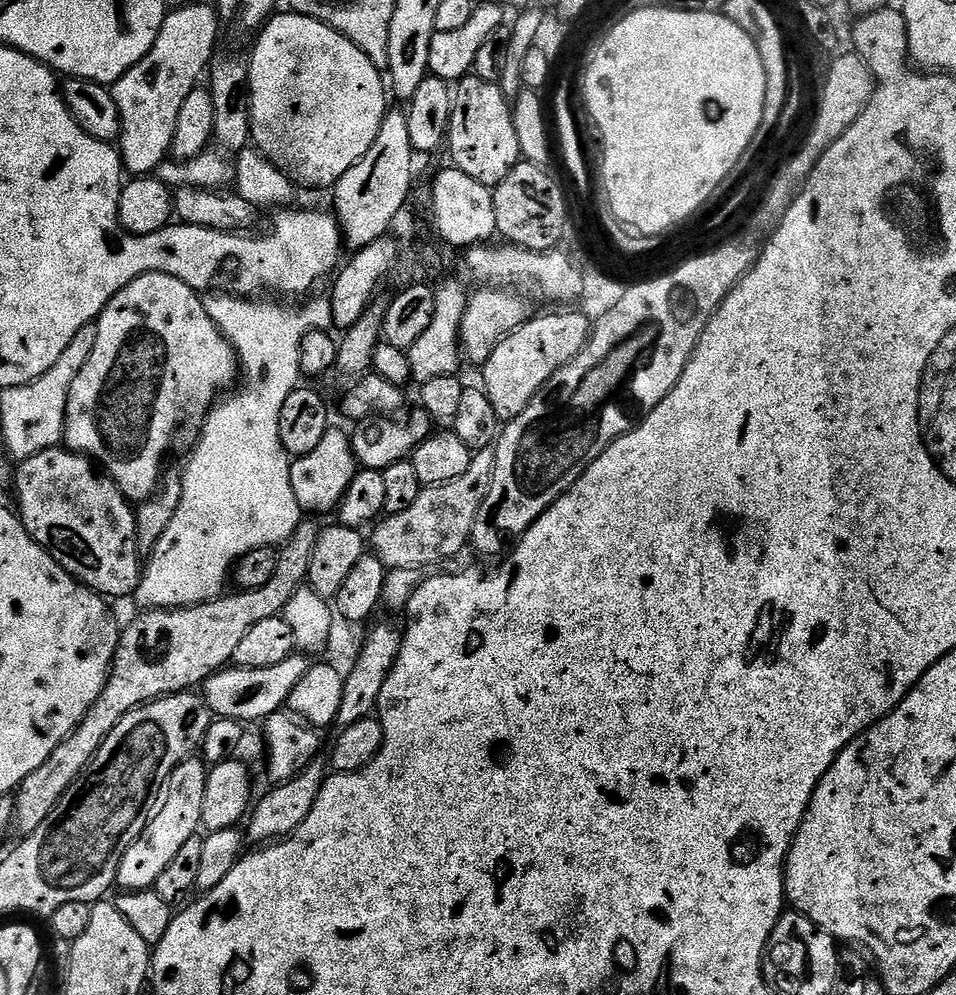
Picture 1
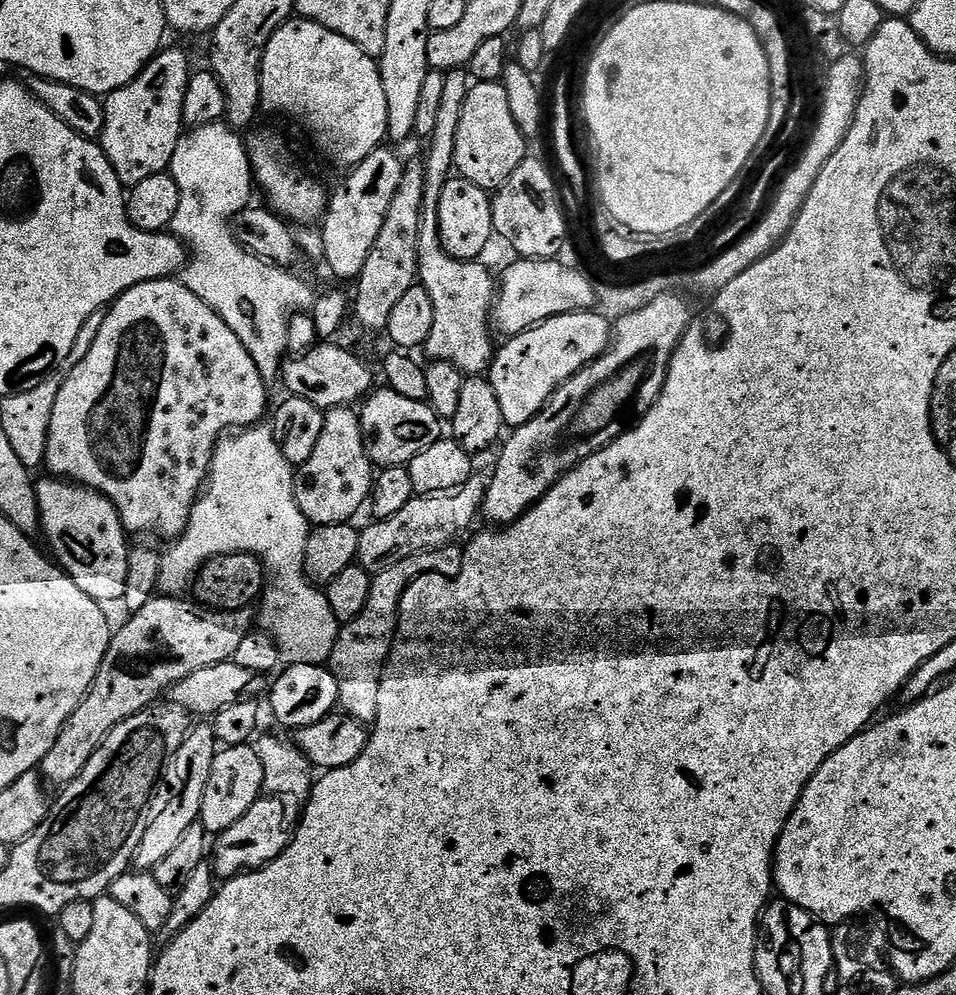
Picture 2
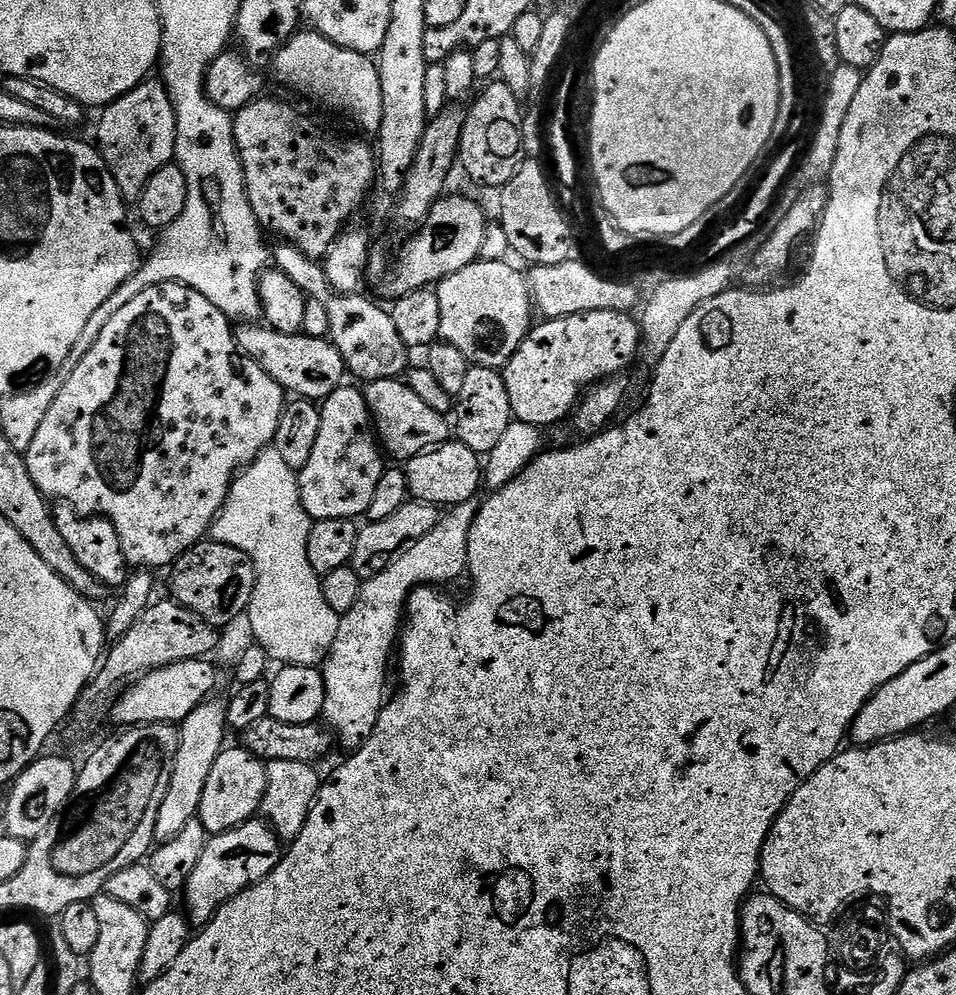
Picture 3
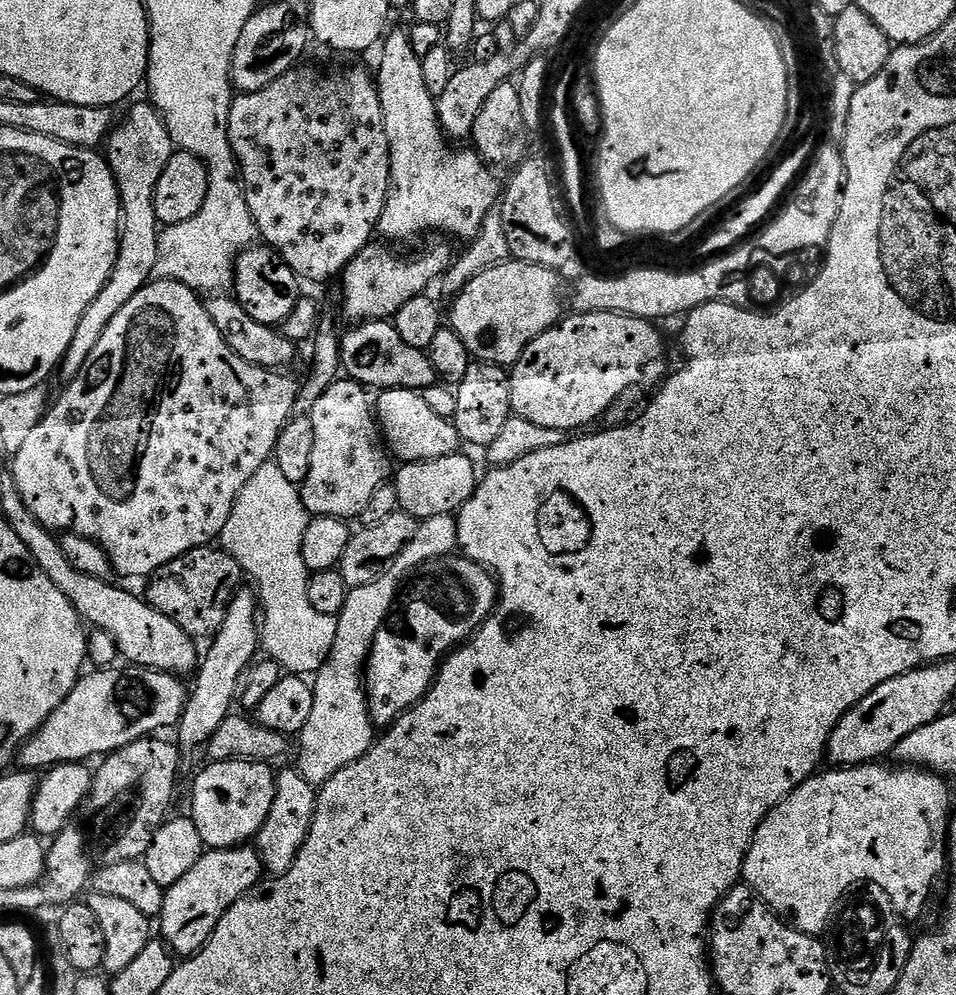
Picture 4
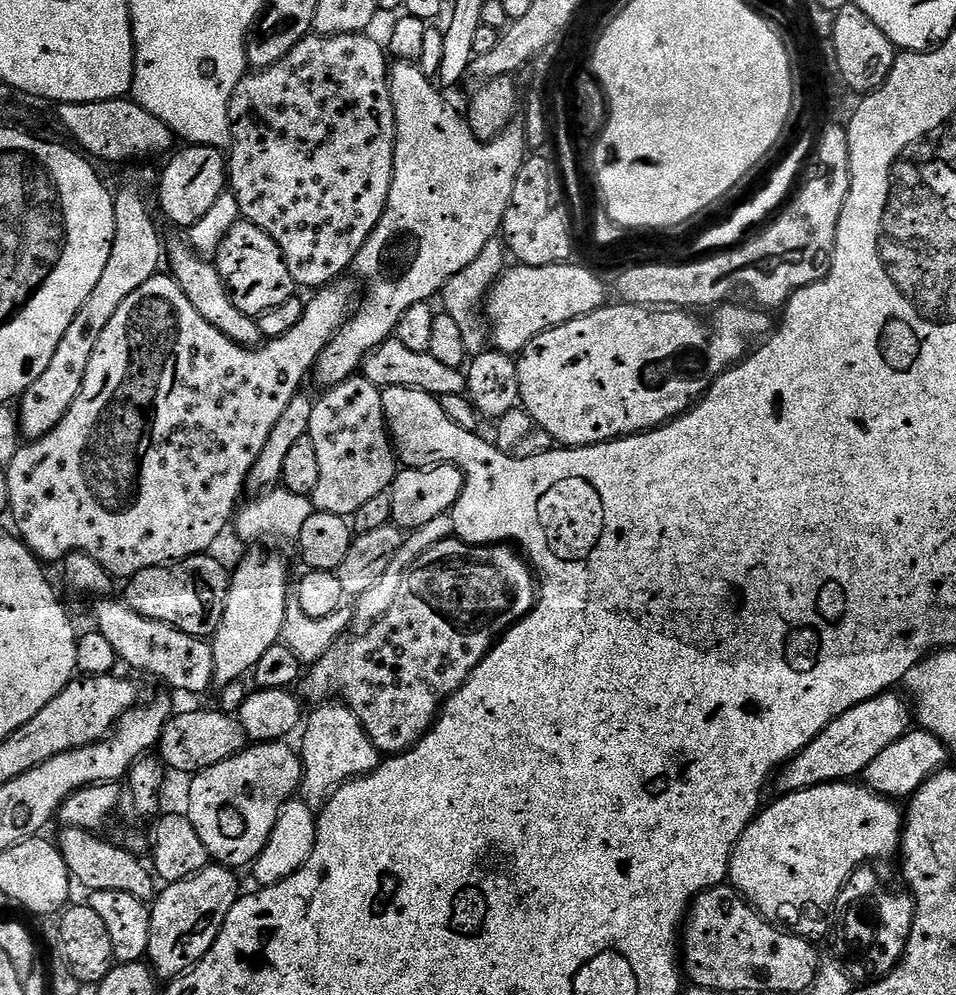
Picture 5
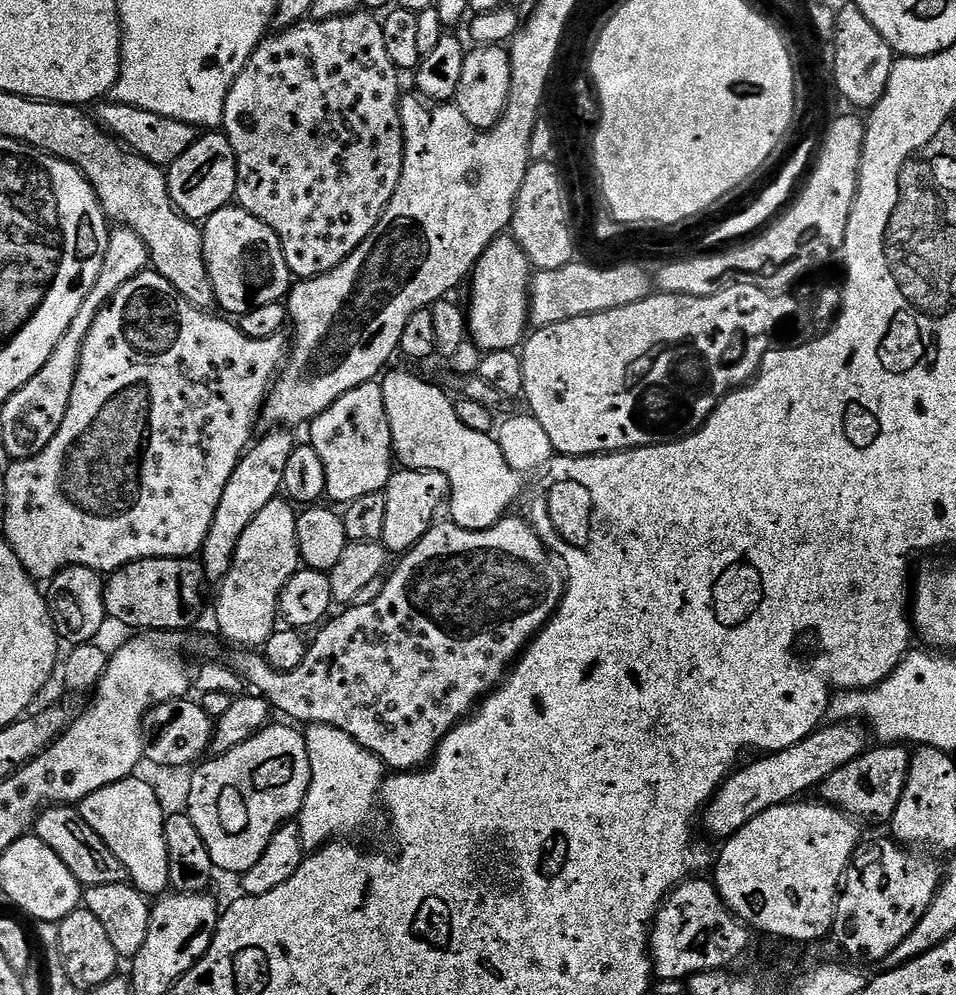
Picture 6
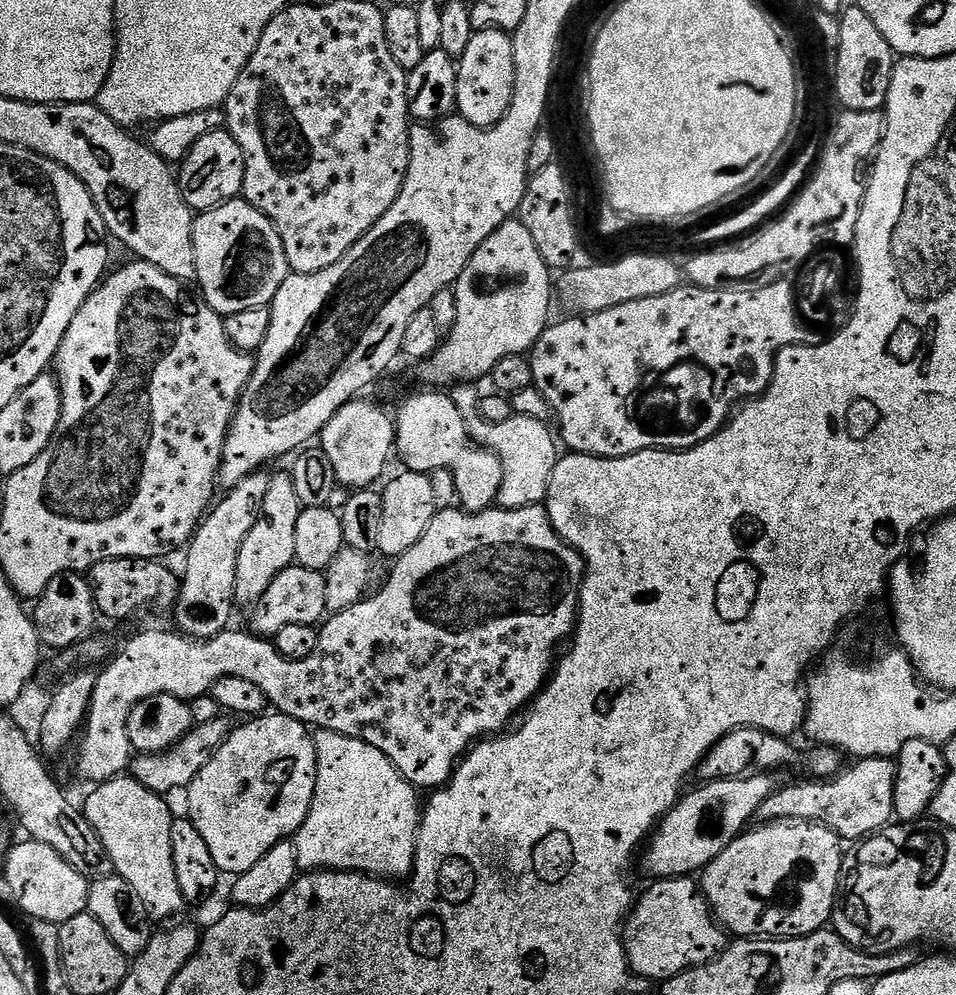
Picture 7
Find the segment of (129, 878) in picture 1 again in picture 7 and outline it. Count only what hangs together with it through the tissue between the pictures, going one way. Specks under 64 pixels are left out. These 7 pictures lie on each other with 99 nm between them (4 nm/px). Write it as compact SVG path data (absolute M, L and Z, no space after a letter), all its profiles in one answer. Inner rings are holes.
M291 471L275 473L270 482L270 490L266 490L266 498L260 503L260 513L254 522L254 530L246 534L246 542L242 542L242 554L238 554L238 578L236 579L236 604L254 606L270 590L270 582L282 574L282 570L293 567L294 529L298 526L301 510L298 490L294 490L294 478Z

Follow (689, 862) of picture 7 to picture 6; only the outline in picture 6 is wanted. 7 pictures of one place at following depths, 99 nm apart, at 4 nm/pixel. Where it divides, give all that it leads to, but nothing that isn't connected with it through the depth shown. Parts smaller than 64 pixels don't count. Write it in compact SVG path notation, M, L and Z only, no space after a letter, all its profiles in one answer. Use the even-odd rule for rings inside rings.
M832 722L809 734L802 742L781 752L761 755L753 764L737 767L720 785L716 795L708 801L702 812L702 828L719 842L727 841L742 826L746 826L758 814L779 804L795 801L803 792L819 789L820 783L834 770L842 770L846 762L854 762L870 747L870 732L860 722Z

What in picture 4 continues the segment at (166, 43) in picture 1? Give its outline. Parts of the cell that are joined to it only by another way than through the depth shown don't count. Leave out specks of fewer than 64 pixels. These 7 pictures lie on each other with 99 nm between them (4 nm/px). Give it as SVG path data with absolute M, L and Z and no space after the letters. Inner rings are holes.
M151 103L136 104L125 114L124 121L121 124L119 121L108 133L107 148L106 159L120 191L120 249L106 286L102 286L98 298L94 298L94 302L86 306L86 314L82 314L78 330L74 330L74 338L62 361L62 373L64 372L65 381L68 382L75 380L87 368L90 354L94 346L102 342L102 334L106 334L106 326L110 326L114 314L118 314L118 310L122 310L122 306L126 306L126 302L130 302L130 298L134 298L138 290L146 287L156 274L162 225L156 217L154 198L158 178L162 178L162 170L166 162L170 162L174 151L168 127L164 125L158 109L152 107Z

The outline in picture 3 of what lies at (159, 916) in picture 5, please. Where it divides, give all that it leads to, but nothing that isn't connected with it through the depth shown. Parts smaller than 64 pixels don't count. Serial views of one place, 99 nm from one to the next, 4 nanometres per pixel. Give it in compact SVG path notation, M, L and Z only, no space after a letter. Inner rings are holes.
M253 818L239 824L237 828L209 835L208 845L202 850L202 858L198 858L194 874L190 874L188 883L182 889L183 907L189 921L196 926L208 924L223 904L227 904L247 888L253 888L255 884L262 882L262 878L271 874L280 864L281 855L280 837L271 824L260 818Z

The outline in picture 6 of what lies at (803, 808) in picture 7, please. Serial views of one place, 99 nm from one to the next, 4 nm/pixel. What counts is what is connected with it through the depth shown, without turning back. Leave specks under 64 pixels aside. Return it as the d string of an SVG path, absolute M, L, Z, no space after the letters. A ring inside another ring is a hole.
M898 744L869 747L868 751L863 752L858 758L854 758L854 762L846 762L846 766L842 766L842 770L834 770L834 774L830 774L830 778L826 778L820 783L819 799L861 821L891 821L894 810L898 810L898 802L902 798L902 790L906 786L909 759L909 749Z

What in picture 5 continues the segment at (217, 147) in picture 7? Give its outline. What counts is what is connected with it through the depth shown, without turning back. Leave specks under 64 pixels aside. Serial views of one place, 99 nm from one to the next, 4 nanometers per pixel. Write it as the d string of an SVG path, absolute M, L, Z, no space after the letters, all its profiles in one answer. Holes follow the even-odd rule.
M194 144L184 146L178 152L167 161L169 164L160 176L160 208L170 223L187 230L203 218L220 196L225 195L230 180L230 164L219 148Z

